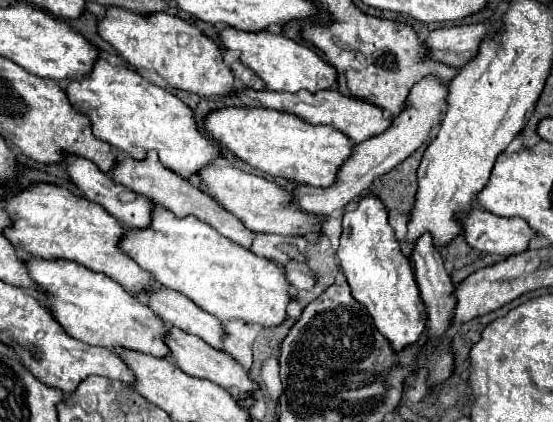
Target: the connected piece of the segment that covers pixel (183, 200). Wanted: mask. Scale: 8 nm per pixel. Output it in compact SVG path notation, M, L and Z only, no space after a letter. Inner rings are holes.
M150 152L150 158L146 158L146 162L134 162L132 158L120 158L118 166L114 166L114 170L110 172L110 178L114 178L114 182L128 186L130 190L134 190L134 192L138 192L142 196L148 196L148 198L156 200L158 204L162 204L166 210L170 210L178 218L196 216L196 218L204 220L206 224L214 226L222 236L226 236L228 240L236 242L240 246L244 246L246 250L250 250L250 246L252 246L252 242L256 238L256 232L248 230L242 220L238 220L234 214L224 210L212 196L208 196L198 186L190 184L182 176L178 176L172 170L168 170L166 166L162 166L156 152Z

